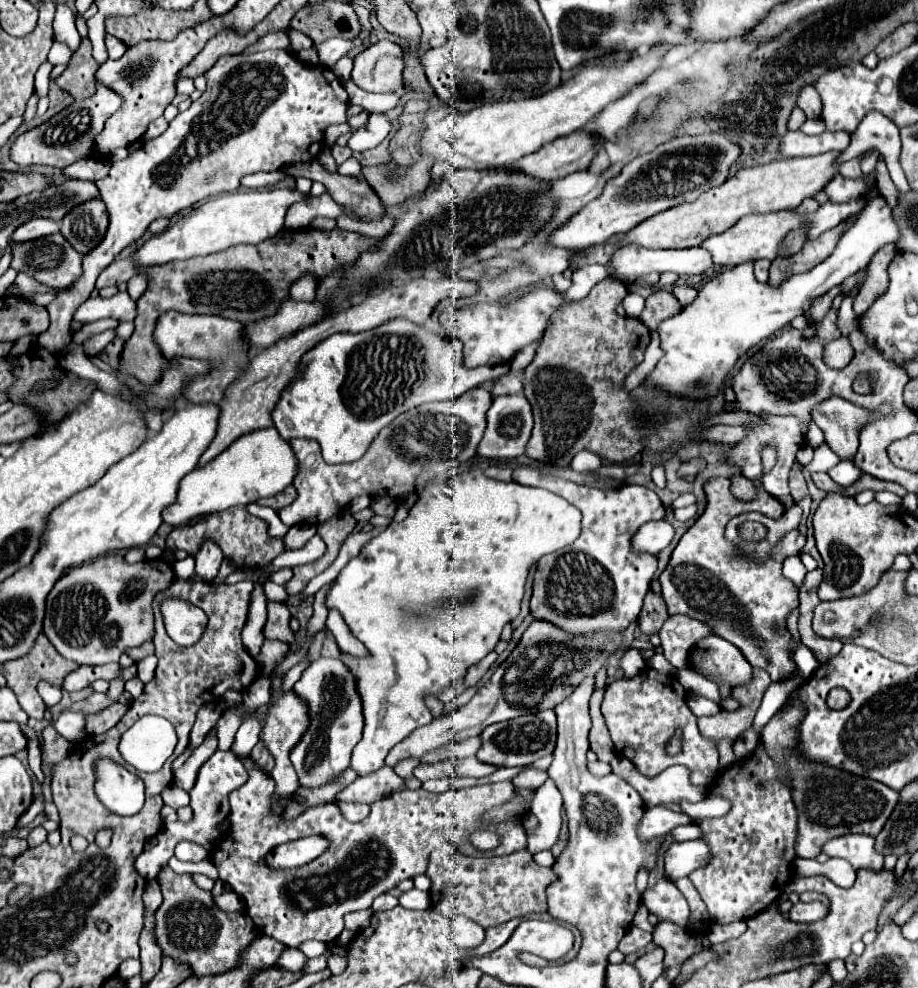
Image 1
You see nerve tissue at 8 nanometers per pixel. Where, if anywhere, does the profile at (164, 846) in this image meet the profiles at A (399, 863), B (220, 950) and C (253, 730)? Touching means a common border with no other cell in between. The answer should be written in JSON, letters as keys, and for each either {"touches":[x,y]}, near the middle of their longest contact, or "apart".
{"A":{"touches":[237,787]},"B":{"touches":[160,871]},"C":{"touches":[233,753]}}

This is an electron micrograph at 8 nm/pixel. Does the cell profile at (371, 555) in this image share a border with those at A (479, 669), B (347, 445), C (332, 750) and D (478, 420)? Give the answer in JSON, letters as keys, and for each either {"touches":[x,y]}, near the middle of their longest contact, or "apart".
{"A":{"touches":[476,663]},"B":"apart","C":{"touches":[361,707]},"D":{"touches":[436,478]}}

